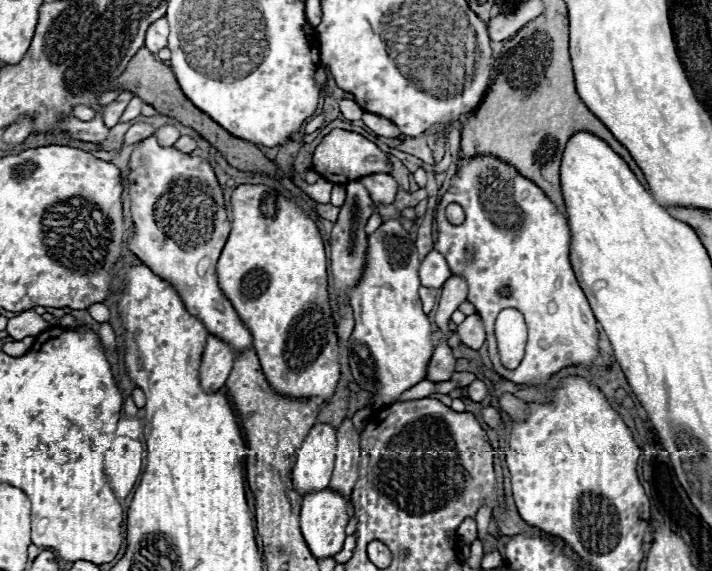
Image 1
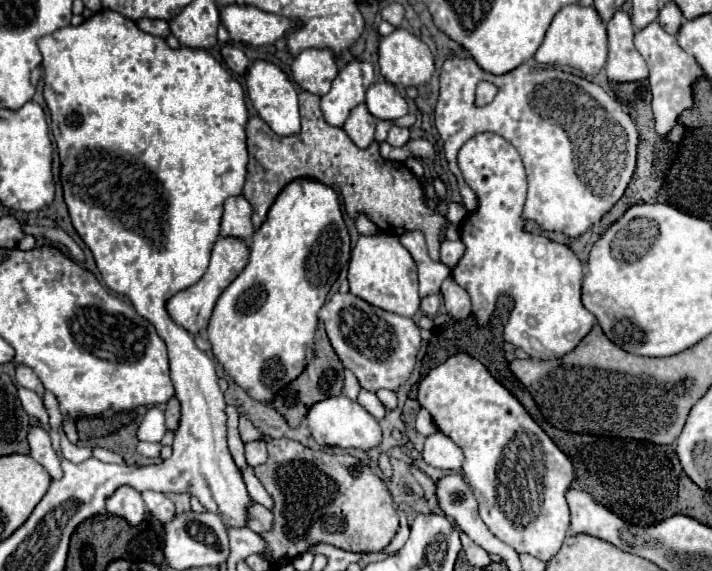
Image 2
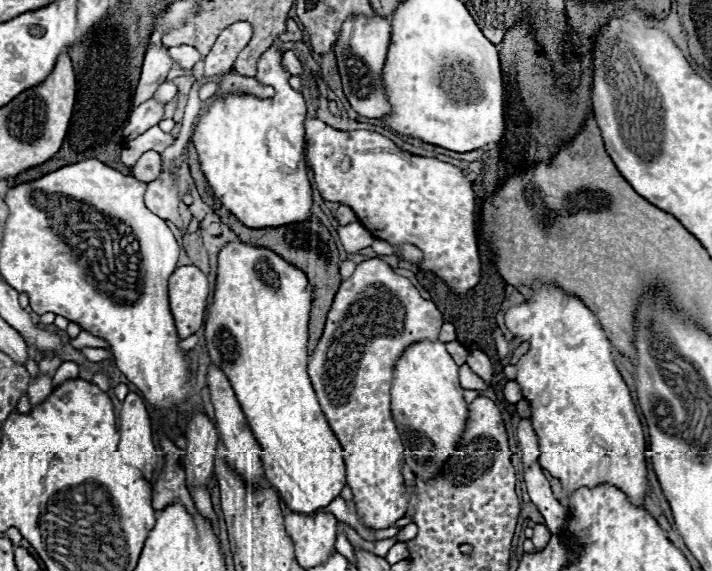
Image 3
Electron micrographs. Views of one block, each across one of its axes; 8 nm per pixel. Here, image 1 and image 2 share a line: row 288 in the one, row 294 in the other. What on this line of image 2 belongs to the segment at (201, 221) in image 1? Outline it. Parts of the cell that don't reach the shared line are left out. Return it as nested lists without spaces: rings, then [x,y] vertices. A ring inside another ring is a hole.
[[[218,238],[218,242],[214,244],[212,250],[212,258],[210,258],[210,266],[204,274],[204,278],[200,278],[198,284],[174,294],[168,300],[168,314],[170,318],[186,328],[190,334],[200,334],[206,330],[210,314],[214,310],[214,304],[218,300],[218,296],[224,292],[224,288],[228,288],[228,284],[244,270],[244,266],[248,264],[248,256],[250,256],[250,248],[246,242],[238,240],[238,238]]]

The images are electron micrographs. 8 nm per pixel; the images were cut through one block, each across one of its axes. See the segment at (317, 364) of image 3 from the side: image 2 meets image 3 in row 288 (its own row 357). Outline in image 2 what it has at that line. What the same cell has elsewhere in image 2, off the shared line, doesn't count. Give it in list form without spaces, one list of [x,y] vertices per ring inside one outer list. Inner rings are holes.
[[[350,292],[334,294],[320,308],[318,318],[324,322],[330,344],[338,354],[340,362],[356,376],[364,390],[378,392],[380,388],[386,388],[396,392],[410,378],[422,344],[420,328],[412,318],[370,306]]]

